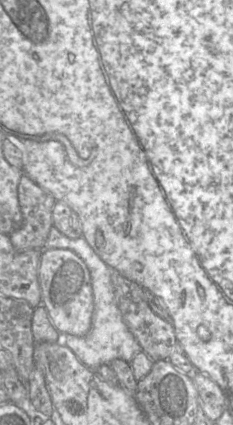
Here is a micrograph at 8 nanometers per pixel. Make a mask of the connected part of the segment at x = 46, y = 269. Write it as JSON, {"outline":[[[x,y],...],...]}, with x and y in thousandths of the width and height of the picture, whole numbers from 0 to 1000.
{"outline":[[[189,586],[167,624],[180,713],[253,781],[365,791],[395,765],[403,729],[391,649],[365,616],[300,586]]]}

